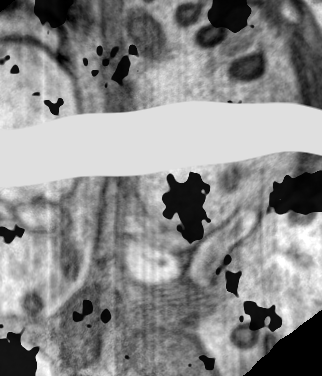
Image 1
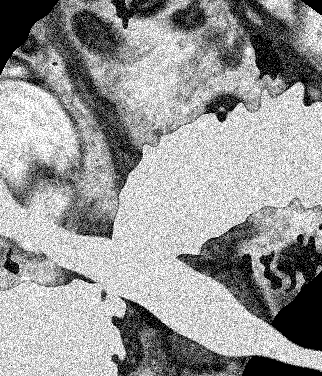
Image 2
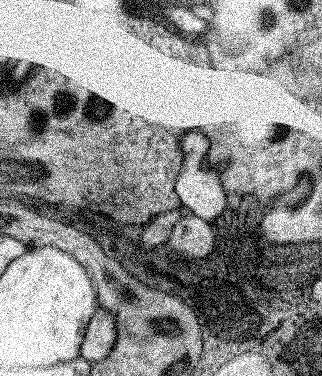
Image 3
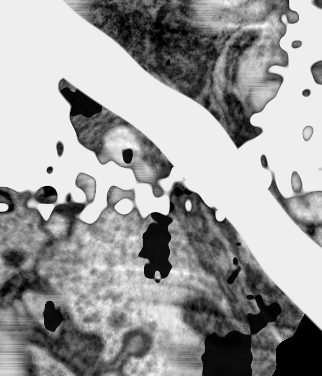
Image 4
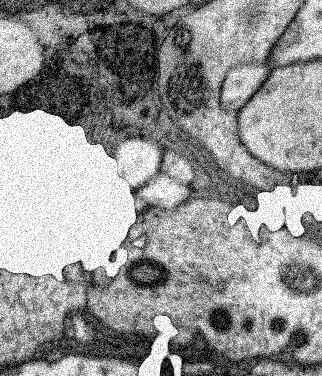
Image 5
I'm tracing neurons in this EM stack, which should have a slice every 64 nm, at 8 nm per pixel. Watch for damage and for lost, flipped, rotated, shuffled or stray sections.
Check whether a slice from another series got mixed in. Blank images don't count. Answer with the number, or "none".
none

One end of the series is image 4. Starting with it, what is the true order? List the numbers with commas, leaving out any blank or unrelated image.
4, 3, 1, 2, 5

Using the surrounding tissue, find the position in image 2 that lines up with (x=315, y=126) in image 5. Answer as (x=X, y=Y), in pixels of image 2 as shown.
(x=0, y=102)

